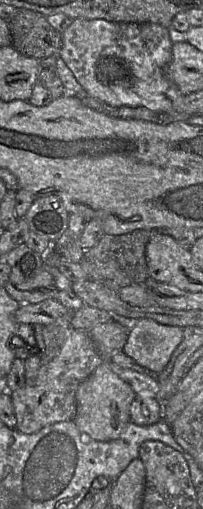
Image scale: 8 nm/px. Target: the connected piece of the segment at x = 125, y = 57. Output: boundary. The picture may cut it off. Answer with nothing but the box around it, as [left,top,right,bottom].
[59,18,183,113]

